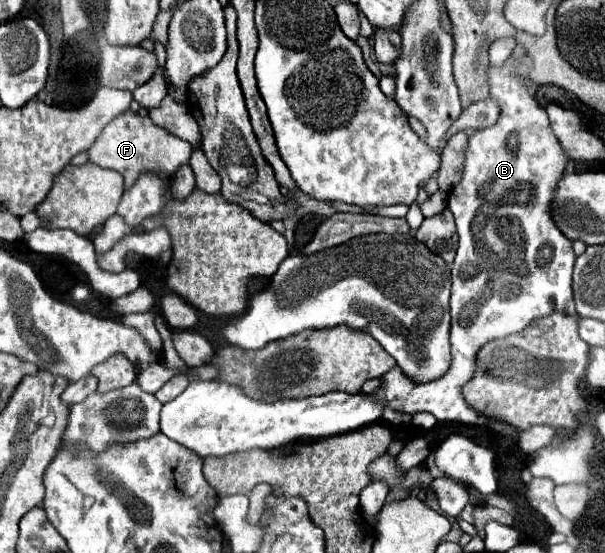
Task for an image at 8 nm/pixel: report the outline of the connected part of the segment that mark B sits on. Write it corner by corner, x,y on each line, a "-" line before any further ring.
511,57
503,69
495,69
491,67
489,69
489,83
491,83
491,95
499,101
501,105
501,117
499,121
493,125
493,127
487,127
483,131
475,131
469,135
469,145
467,145
467,151
465,151
465,165
463,165
463,179
455,185
455,189
449,193
449,209
455,217
455,223
457,223
457,233
459,233
459,249
457,249
457,257
455,261
451,263
451,281
453,281
453,287
451,287
451,367
449,371
441,377
441,379
435,379
435,381
429,381
429,383
413,383
413,379
409,379
409,375
405,375
401,371
401,367
393,367
391,371
387,371
381,381
383,385
375,391
375,393
357,393
357,395
349,395
349,393
341,393
341,391
331,391
331,393
325,393
325,395
319,395
319,397
307,397
307,399
285,399
285,401
277,401
277,403
261,403
261,401
255,401
255,399
249,399
239,387
235,385
229,385
229,383
219,383
219,381
191,381
189,387
179,395
175,397
173,401
165,403
163,405
163,411
161,411
161,433
167,435
169,439
185,445
187,449
191,449
193,453
197,453
201,459
205,457
223,457
227,453
237,453
237,451
249,451
249,449
275,449
275,447
281,447
281,445
287,445
299,437
311,437
311,439
321,439
321,437
331,437
331,435
339,435
339,433
347,433
347,431
355,431
359,427
365,427
365,425
371,425
375,421
381,419
383,415
383,409
389,407
393,411
401,411
401,413
421,413
421,411
427,411
427,413
433,413
439,421
457,421
457,423
469,423
469,425
479,425
481,423
481,413
477,413
473,407
469,407
463,399
463,385
469,383
469,379
473,379
475,375
475,361
477,361
477,351
485,345
485,343
491,343
493,339
501,339
501,337
507,337
511,333
519,333
523,331
531,321
535,319
541,319
541,317
547,317
555,311
559,313
565,313
565,315
575,315
575,305
573,305
573,293
571,293
571,273
573,273
573,263
575,263
575,253
573,253
573,241
569,241
553,223
551,215
547,213
547,203
553,199
553,193
555,193
555,187
557,187
557,181
561,179
561,175
565,173
565,167
569,165
569,157
565,155
559,139
553,135
551,131
551,125
549,125
549,119
547,119
547,113
545,109
537,103
537,99
529,93
527,85
525,85
525,77
529,73
529,65
531,63
525,63
525,57
523,59
515,59

